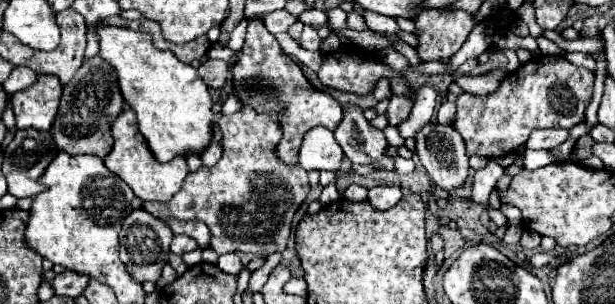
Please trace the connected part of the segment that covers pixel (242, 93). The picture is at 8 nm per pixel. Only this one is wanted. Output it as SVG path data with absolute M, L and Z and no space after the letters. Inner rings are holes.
M251 19L247 25L247 39L241 51L241 57L233 65L233 85L235 95L245 103L257 109L259 113L281 113L283 139L277 147L277 155L285 163L297 163L297 153L303 141L303 135L317 125L327 129L337 129L341 123L341 105L327 93L317 91L305 79L301 67L283 53L277 39L265 29L261 19Z

